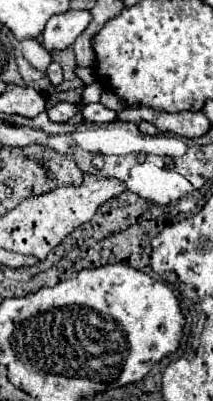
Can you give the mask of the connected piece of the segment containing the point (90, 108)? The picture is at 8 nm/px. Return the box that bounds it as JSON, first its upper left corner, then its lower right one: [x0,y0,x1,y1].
[81,103,117,123]

